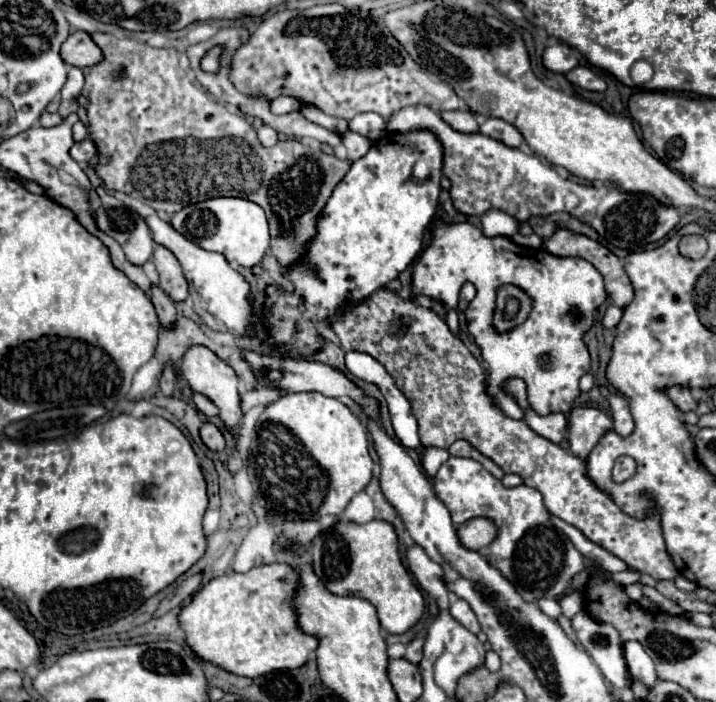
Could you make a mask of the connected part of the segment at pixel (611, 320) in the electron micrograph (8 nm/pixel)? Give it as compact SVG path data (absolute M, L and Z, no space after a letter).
M608 306L606 308L606 314L604 314L604 318L602 318L602 324L606 326L606 328L614 328L618 322L620 322L620 318L622 318L622 308L618 308L618 306Z

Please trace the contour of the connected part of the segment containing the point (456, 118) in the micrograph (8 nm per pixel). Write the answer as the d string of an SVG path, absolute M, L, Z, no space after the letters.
M448 110L448 112L440 112L442 120L448 122L454 130L470 134L470 132L478 132L478 124L472 112L462 112L462 110Z

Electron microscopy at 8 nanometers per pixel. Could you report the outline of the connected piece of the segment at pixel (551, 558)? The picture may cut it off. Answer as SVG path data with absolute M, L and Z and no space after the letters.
M450 456L434 476L434 492L450 510L456 526L476 516L492 518L498 524L500 536L492 542L488 560L516 586L526 600L562 596L572 576L586 568L582 554L572 546L568 536L562 534L558 538L556 528L548 524L552 516L546 510L538 490L524 484L504 488L498 478L480 466L480 462Z

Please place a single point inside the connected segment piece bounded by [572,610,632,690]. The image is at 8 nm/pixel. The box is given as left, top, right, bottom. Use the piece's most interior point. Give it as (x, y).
(602, 641)

